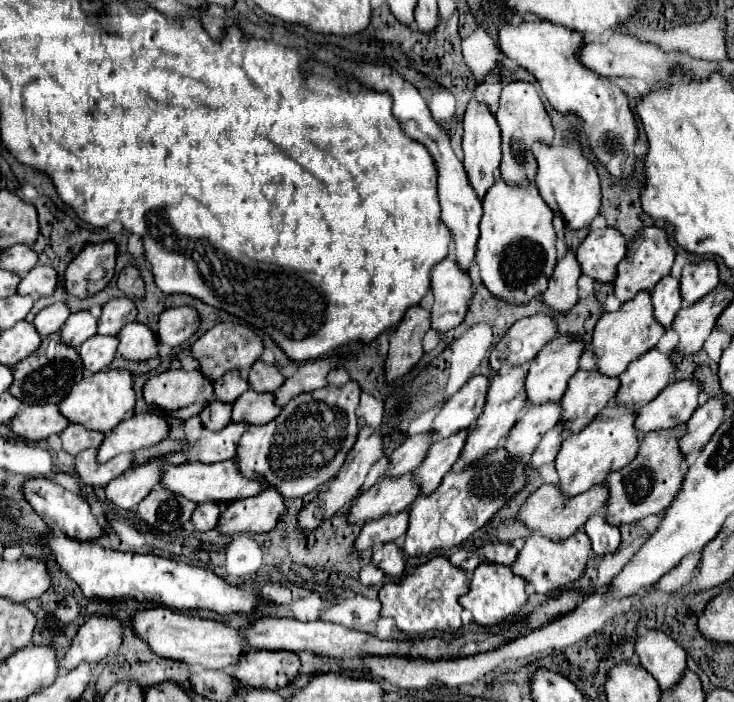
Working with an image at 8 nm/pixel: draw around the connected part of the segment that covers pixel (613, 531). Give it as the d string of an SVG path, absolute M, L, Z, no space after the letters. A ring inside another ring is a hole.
M598 511L594 517L590 517L584 525L584 531L592 541L592 549L596 555L614 553L620 545L620 531L618 527L604 523L604 511Z

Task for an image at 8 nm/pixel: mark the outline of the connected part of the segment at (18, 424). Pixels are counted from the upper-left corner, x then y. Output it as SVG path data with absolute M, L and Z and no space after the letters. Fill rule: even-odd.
M26 405L8 423L14 435L26 441L42 441L68 427L56 405Z

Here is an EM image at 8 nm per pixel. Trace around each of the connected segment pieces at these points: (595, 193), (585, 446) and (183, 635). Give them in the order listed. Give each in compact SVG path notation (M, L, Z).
M576 135L558 147L548 145L536 145L536 161L538 161L538 175L536 175L536 187L540 189L540 197L546 201L546 205L562 217L568 229L584 229L588 227L600 209L600 181L596 175L596 169L582 153Z
M608 405L604 407L596 419L582 429L580 433L568 435L562 441L562 447L556 455L556 473L560 477L558 487L562 491L564 497L576 497L584 491L588 491L594 485L600 485L606 481L606 477L612 471L622 469L624 465L628 465L632 461L632 457L636 457L636 449L638 449L638 433L636 429L632 429L632 421L634 421L634 413L628 413L628 409L616 409L616 405Z
M152 607L138 609L132 613L132 633L148 643L148 647L160 655L174 661L184 661L190 665L200 665L206 669L222 669L232 665L236 657L240 657L240 649L244 649L244 637L236 633L234 627L226 627L222 623L202 619L196 615L184 615L180 611L168 607Z

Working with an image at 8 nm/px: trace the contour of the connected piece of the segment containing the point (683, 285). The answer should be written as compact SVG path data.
M714 261L688 263L680 277L680 295L684 305L694 305L718 285L718 267Z

